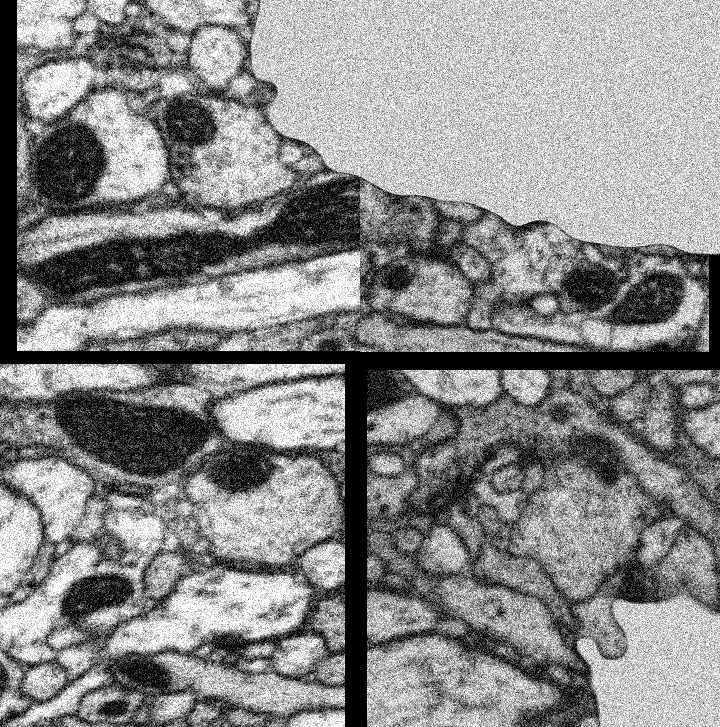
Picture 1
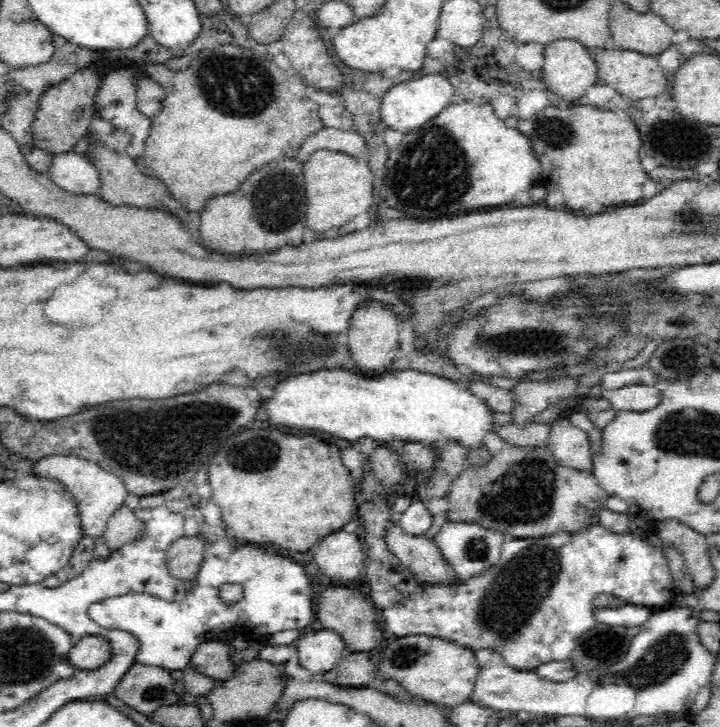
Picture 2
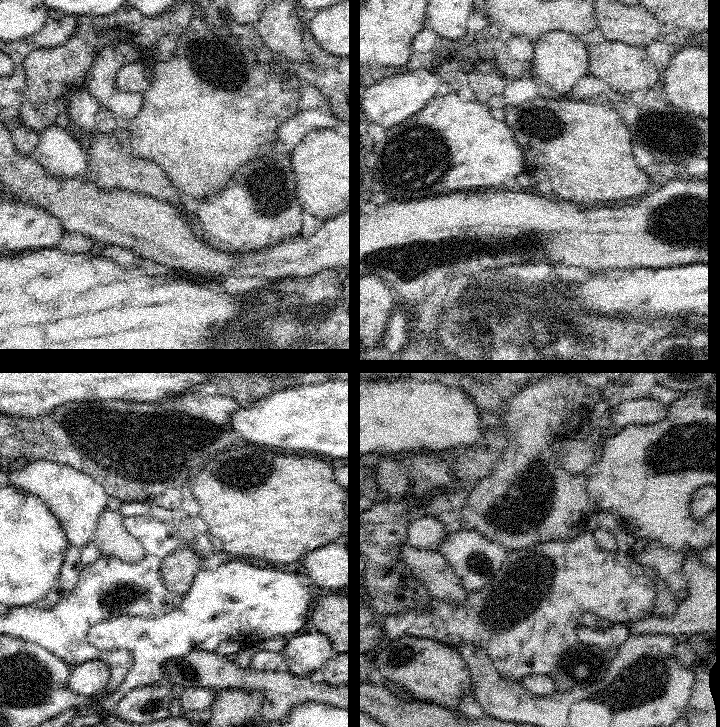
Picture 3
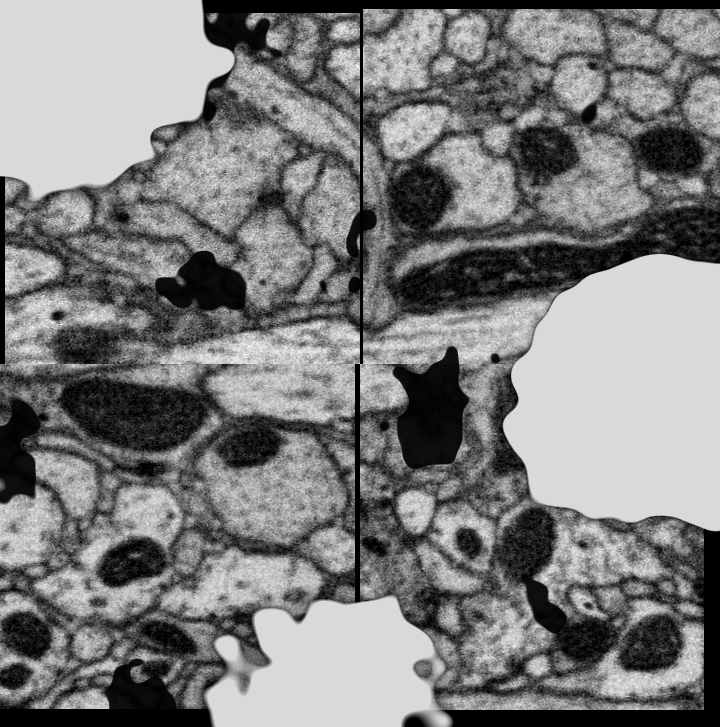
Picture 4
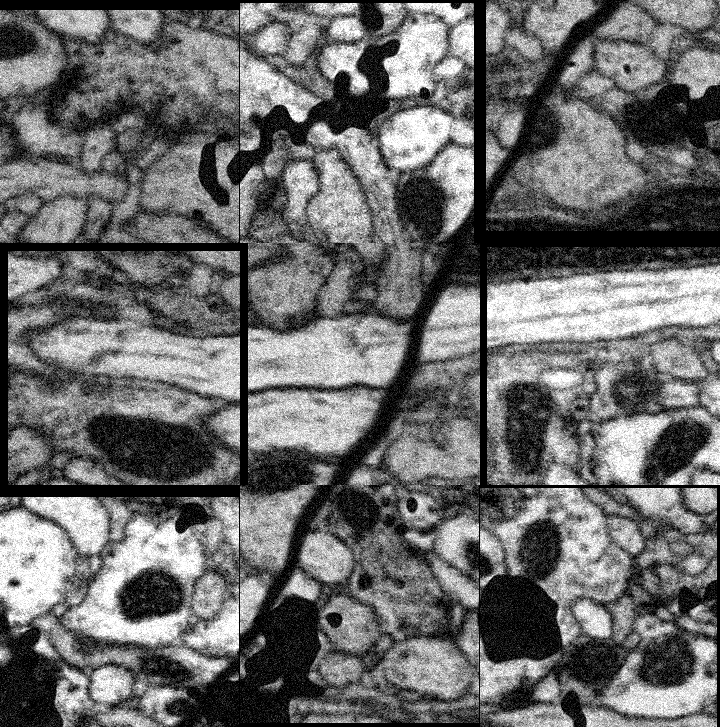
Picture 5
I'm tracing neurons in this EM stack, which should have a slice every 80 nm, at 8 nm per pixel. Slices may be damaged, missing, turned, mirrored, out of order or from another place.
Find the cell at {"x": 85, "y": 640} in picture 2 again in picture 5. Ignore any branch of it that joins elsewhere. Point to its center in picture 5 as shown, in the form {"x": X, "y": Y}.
{"x": 110, "y": 686}

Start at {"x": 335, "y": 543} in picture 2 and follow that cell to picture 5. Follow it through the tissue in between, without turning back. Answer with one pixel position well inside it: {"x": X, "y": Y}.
{"x": 321, "y": 554}

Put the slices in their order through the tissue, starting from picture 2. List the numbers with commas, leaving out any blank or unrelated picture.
2, 3, 1, 4, 5

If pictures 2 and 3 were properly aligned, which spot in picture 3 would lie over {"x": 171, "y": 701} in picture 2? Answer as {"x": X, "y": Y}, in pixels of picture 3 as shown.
{"x": 165, "y": 715}

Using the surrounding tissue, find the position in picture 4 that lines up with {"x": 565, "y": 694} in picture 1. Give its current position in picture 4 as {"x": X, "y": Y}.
{"x": 211, "y": 322}

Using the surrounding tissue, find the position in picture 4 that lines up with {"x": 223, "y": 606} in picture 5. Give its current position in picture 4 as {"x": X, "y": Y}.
{"x": 205, "y": 568}

